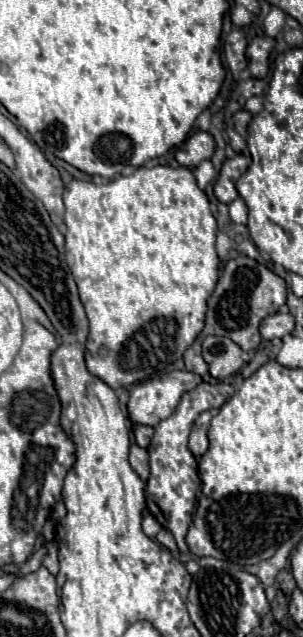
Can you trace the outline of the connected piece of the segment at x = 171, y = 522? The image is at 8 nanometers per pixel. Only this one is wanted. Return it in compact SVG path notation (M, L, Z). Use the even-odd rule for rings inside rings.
M202 382L194 390L186 392L176 408L176 412L162 420L160 424L154 426L154 436L150 440L148 452L150 452L150 478L146 482L146 506L152 512L152 516L174 534L176 544L182 552L188 552L188 546L184 542L184 536L188 532L188 526L192 522L194 506L196 506L196 492L200 488L200 478L198 478L198 462L188 450L188 436L192 430L194 420L200 416L204 410L212 410L222 406L228 400L228 392L232 390L230 384L216 382L208 384Z

